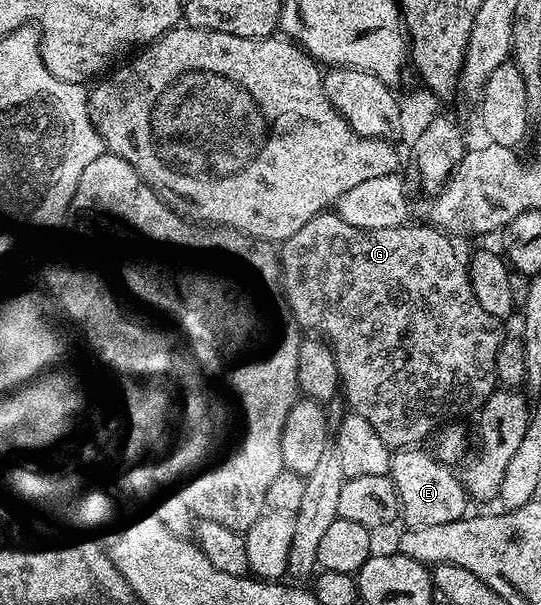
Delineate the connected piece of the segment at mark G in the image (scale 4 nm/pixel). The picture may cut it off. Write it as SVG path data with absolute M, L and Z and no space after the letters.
M329 210L310 218L310 222L306 222L306 226L298 230L298 234L290 234L290 238L283 241L278 252L282 267L282 296L283 299L284 296L288 299L288 304L296 315L295 323L301 329L309 328L312 331L309 333L326 338L327 343L332 345L340 371L342 396L348 399L347 407L355 415L366 418L366 422L374 426L378 438L382 438L382 442L386 442L393 450L407 450L413 446L423 445L423 440L428 435L429 439L437 430L453 422L463 421L465 419L463 416L475 417L490 398L490 394L497 391L496 359L498 350L506 338L505 325L490 314L486 314L478 298L474 298L465 257L462 258L456 253L456 248L452 245L453 237L447 232L440 231L431 223L412 223L405 222L398 228L366 230L358 226L350 226L350 222L337 216L335 211Z

